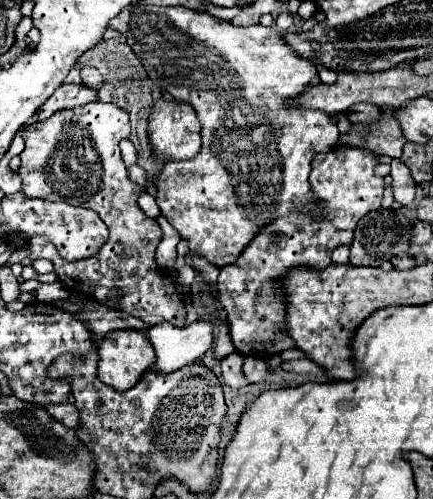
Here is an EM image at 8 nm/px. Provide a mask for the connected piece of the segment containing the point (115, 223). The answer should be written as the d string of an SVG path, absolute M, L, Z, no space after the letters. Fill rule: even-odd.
M94 102L82 108L56 112L44 122L26 124L18 134L26 142L24 152L20 154L22 166L18 170L22 178L22 192L30 198L44 198L52 202L66 200L68 204L90 208L102 218L110 232L100 252L78 262L62 260L46 236L32 236L28 240L30 258L50 260L60 282L74 294L94 296L96 290L102 290L100 298L106 298L108 288L120 288L122 302L118 308L126 314L136 316L146 324L170 322L172 326L184 326L184 302L174 290L176 286L154 260L154 250L162 238L162 230L154 218L148 218L140 210L136 200L142 192L146 192L146 188L128 178L128 170L120 156L118 142L130 136L128 114L114 104ZM88 274L96 274L96 286L88 286ZM106 274L114 274L114 278L106 280Z

